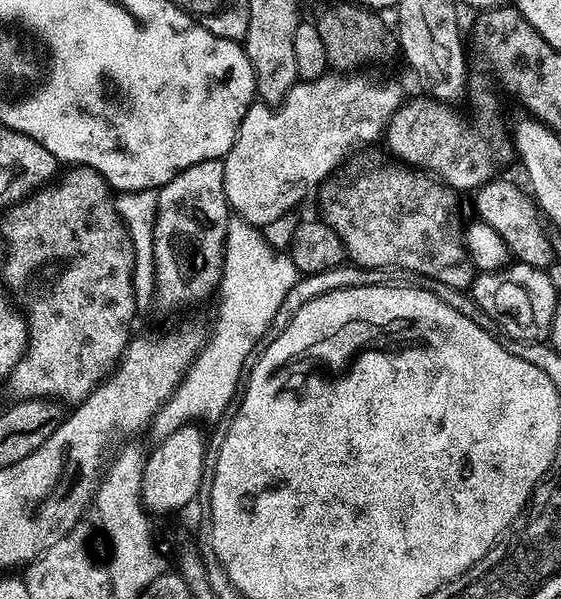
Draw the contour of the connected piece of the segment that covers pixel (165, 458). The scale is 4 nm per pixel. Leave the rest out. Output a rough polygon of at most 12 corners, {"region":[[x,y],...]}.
{"region":[[178,428],[150,449],[142,504],[178,512],[203,487],[206,440]]}

